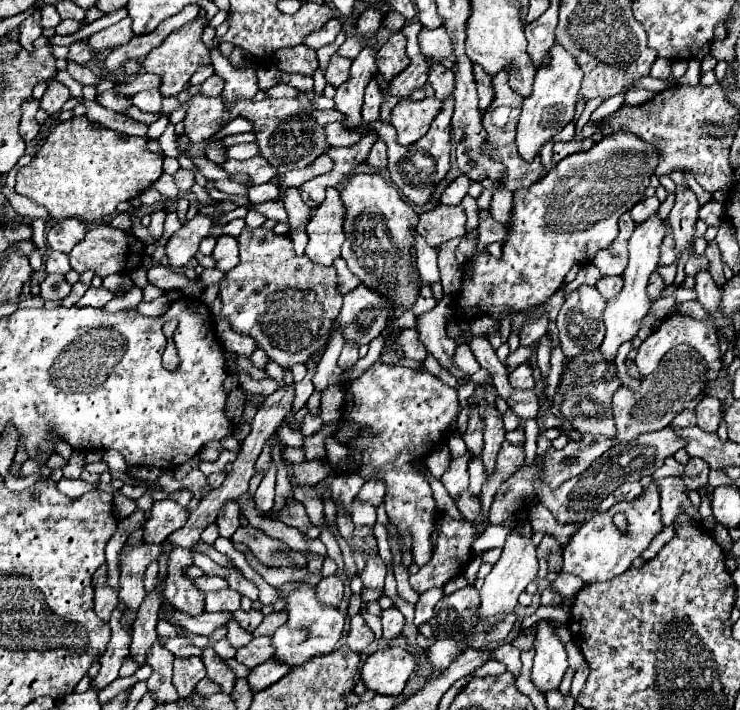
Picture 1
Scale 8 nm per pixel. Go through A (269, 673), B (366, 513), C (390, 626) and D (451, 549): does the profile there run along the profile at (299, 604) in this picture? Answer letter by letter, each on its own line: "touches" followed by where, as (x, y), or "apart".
A: touches (280, 664)
B: apart
C: apart
D: apart

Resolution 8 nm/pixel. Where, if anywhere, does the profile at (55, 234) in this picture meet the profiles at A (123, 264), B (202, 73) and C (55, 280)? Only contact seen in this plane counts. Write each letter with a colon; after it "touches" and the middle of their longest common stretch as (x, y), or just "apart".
A: touches (78, 241)
B: apart
C: apart

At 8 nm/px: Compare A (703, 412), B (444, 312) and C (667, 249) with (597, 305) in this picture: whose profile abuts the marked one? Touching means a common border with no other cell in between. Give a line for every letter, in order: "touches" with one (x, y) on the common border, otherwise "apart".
A: apart
B: apart
C: apart

